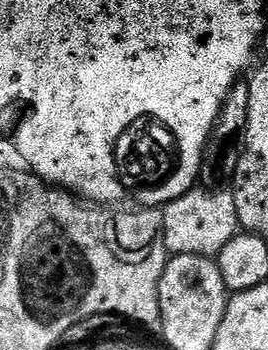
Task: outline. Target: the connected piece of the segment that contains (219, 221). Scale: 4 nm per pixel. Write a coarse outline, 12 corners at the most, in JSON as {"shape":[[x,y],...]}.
{"shape":[[192,189],[162,208],[171,255],[218,256],[240,230],[234,194]]}

